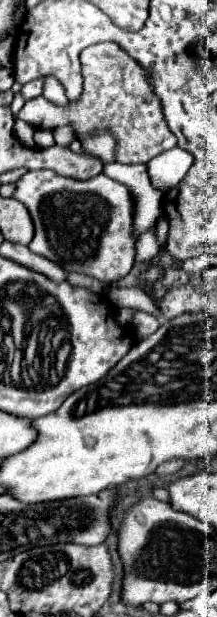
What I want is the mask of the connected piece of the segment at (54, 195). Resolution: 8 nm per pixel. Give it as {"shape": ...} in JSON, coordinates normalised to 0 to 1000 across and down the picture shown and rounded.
{"shape":[[[147,276],[74,295],[74,324],[92,324],[166,366],[129,402],[212,415],[304,441],[424,447],[479,460],[571,451],[618,428],[608,376],[608,318],[571,298],[452,282],[415,292],[332,292],[240,276]]]}

